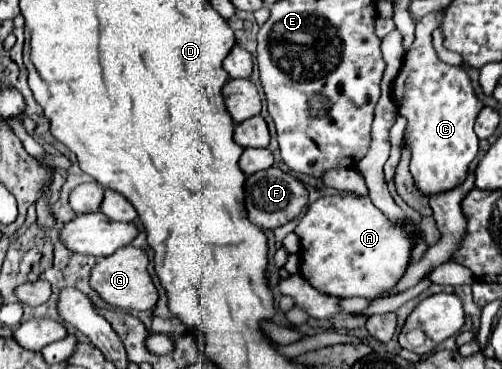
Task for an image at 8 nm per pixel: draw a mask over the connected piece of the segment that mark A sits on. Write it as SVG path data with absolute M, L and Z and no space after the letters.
M348 192L312 202L294 232L300 238L300 274L312 288L336 298L360 296L366 300L392 294L408 268L414 240L420 236L414 220L392 224L368 196Z

